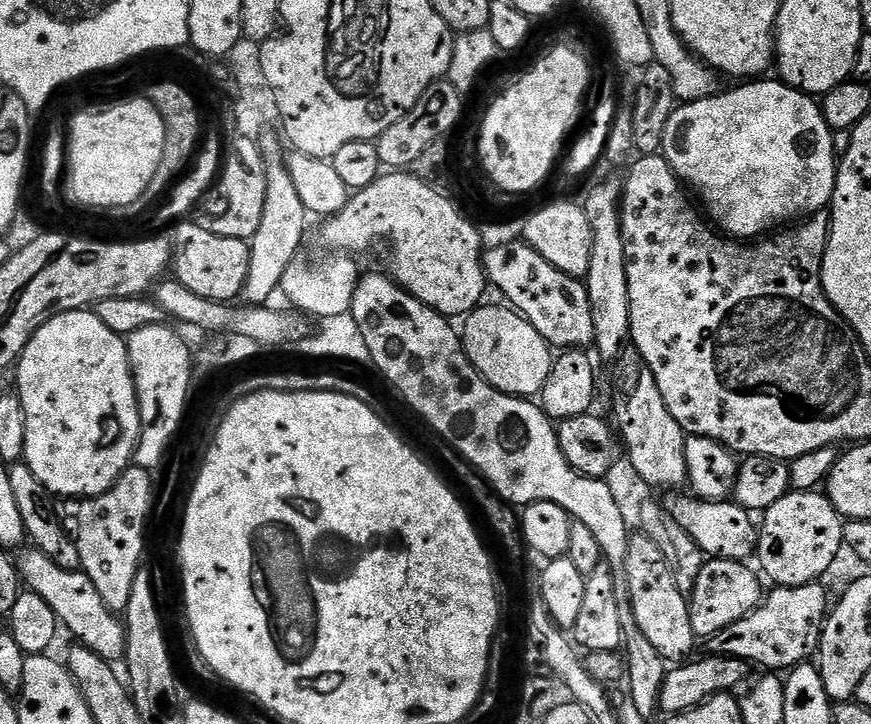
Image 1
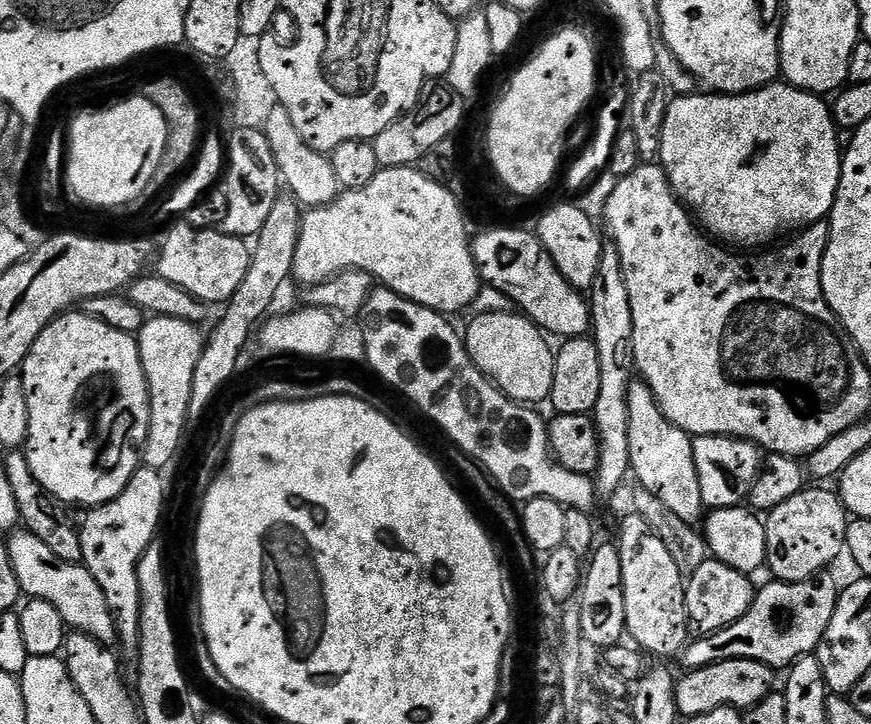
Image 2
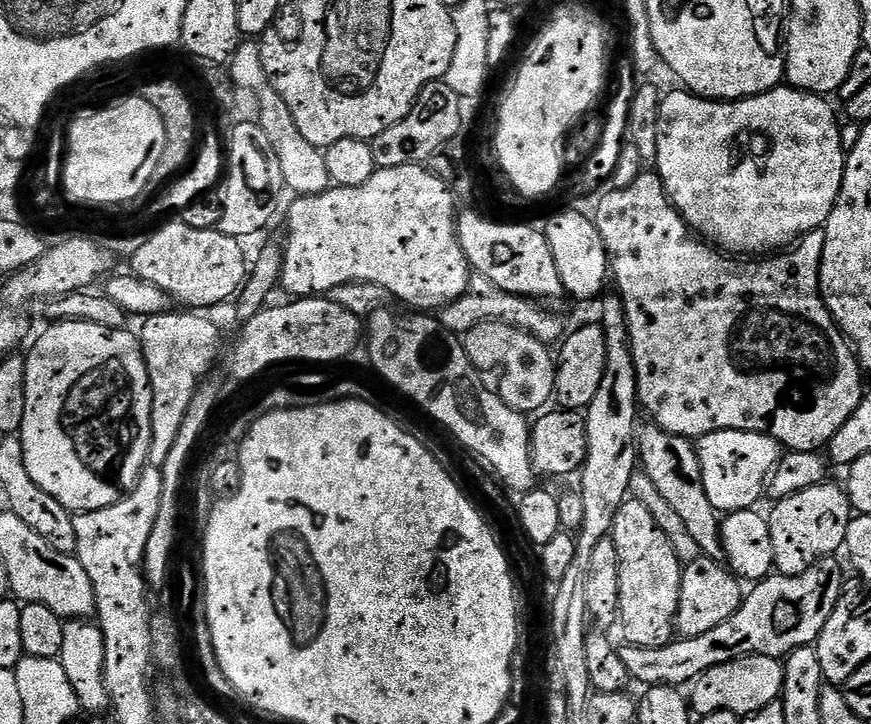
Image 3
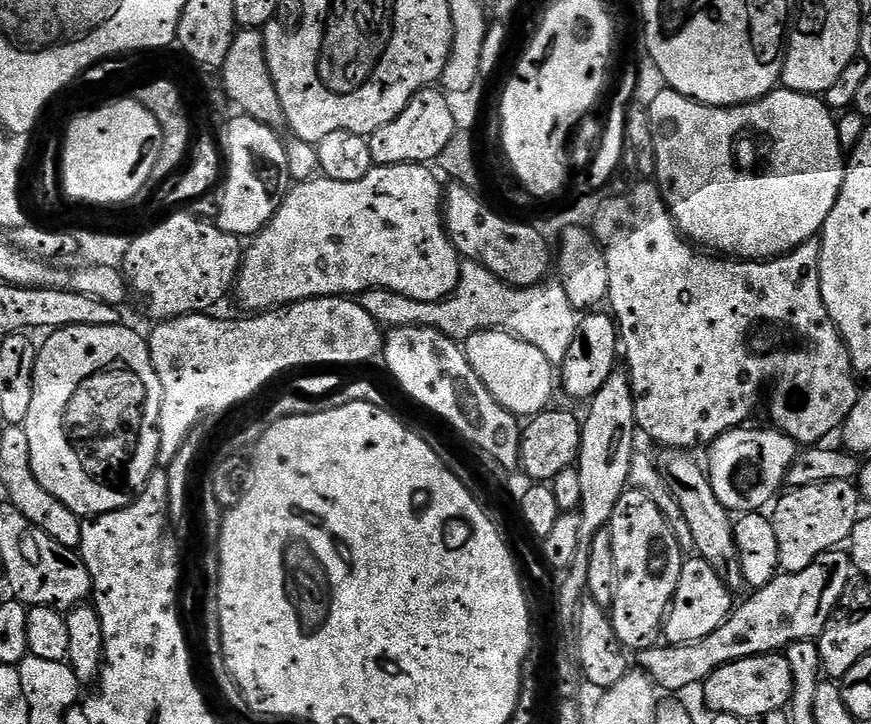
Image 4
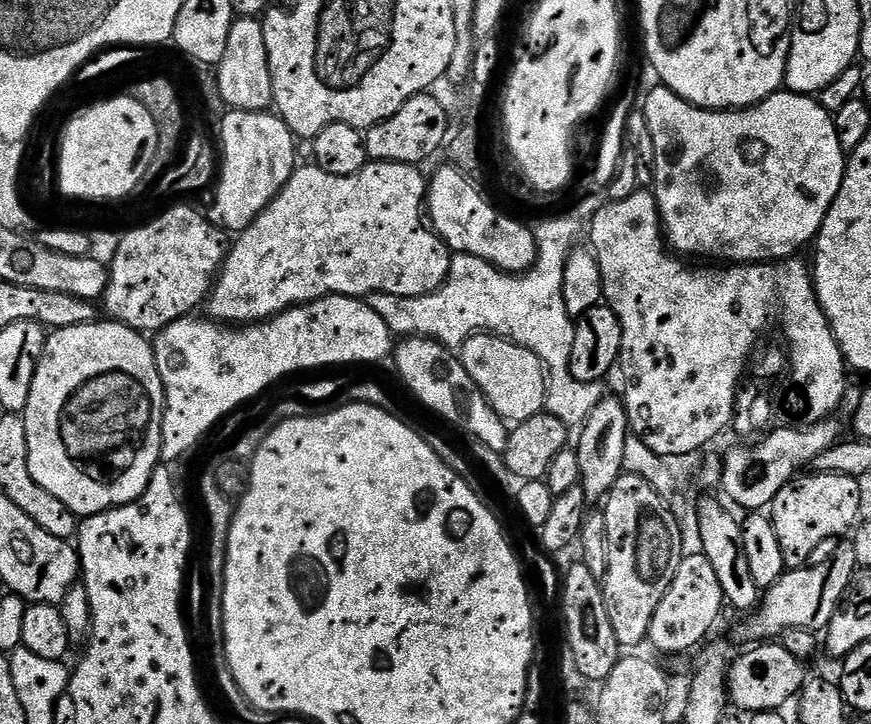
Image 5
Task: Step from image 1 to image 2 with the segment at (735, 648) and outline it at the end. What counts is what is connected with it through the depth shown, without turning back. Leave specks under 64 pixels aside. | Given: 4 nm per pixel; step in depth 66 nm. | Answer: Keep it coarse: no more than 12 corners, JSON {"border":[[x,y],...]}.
{"border":[[828,574],[776,580],[738,622],[696,636],[691,670],[813,655],[834,618]]}

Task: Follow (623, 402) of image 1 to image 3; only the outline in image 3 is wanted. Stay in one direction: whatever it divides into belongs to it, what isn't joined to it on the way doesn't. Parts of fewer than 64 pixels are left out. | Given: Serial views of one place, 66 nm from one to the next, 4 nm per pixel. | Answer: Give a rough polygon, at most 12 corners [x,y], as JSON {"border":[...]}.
{"border":[[649,423],[638,464],[712,560],[721,517],[706,498],[695,443]]}

